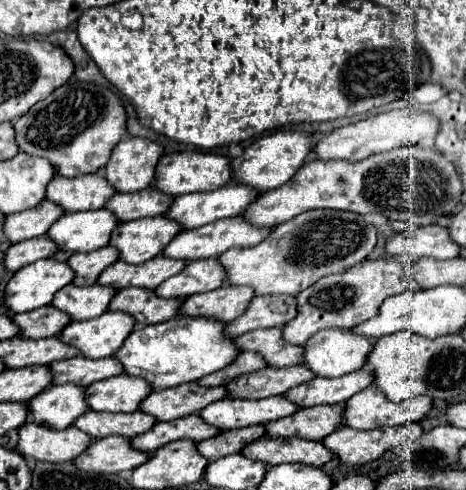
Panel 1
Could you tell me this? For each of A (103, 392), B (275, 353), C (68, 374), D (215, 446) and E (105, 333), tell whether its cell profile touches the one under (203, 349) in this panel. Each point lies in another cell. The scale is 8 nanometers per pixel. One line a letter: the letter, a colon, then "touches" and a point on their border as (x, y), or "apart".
A: touches (142, 377)
B: touches (238, 344)
C: touches (120, 363)
D: apart
E: touches (124, 340)

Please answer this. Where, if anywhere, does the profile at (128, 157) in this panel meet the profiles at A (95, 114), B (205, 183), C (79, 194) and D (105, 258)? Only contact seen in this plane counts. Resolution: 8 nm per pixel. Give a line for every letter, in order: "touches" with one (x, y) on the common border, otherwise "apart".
A: touches (112, 150)
B: touches (155, 169)
C: touches (109, 181)
D: apart

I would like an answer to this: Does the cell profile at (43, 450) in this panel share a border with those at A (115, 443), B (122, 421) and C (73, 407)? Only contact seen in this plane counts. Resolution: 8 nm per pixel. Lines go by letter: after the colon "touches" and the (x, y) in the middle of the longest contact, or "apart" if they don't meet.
A: touches (83, 452)
B: touches (83, 430)
C: touches (50, 426)

